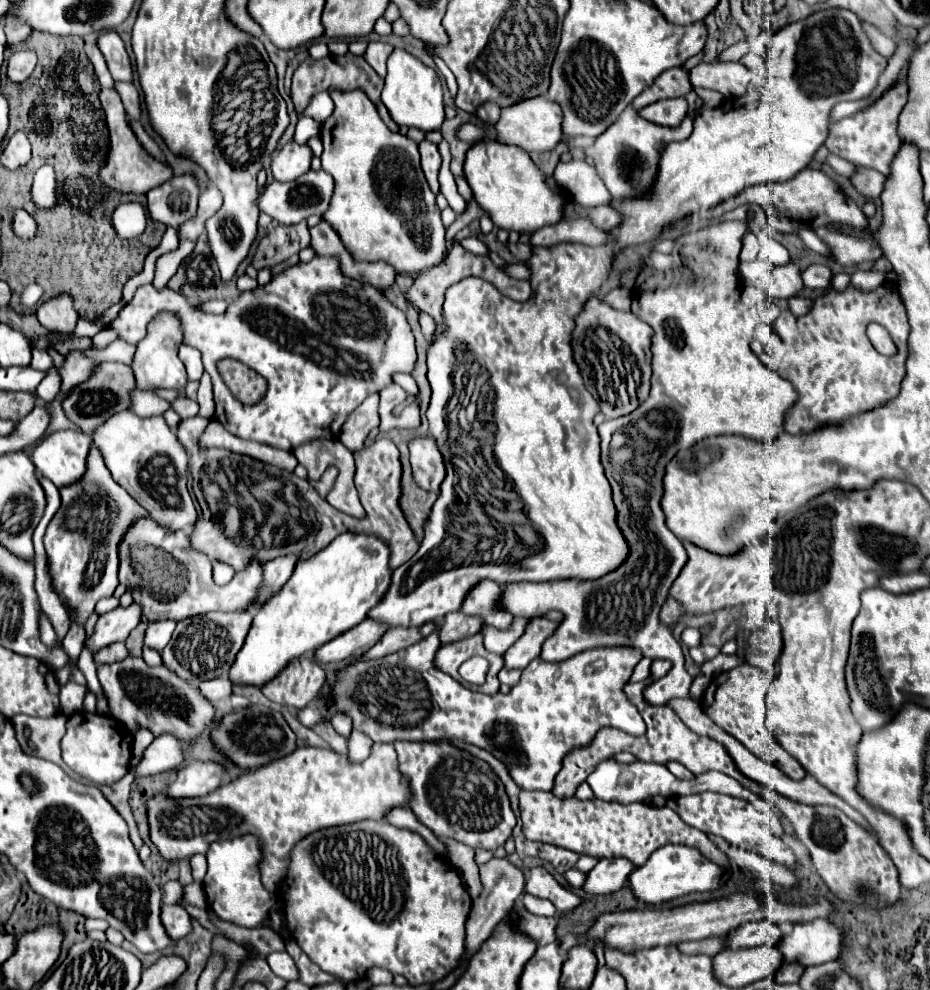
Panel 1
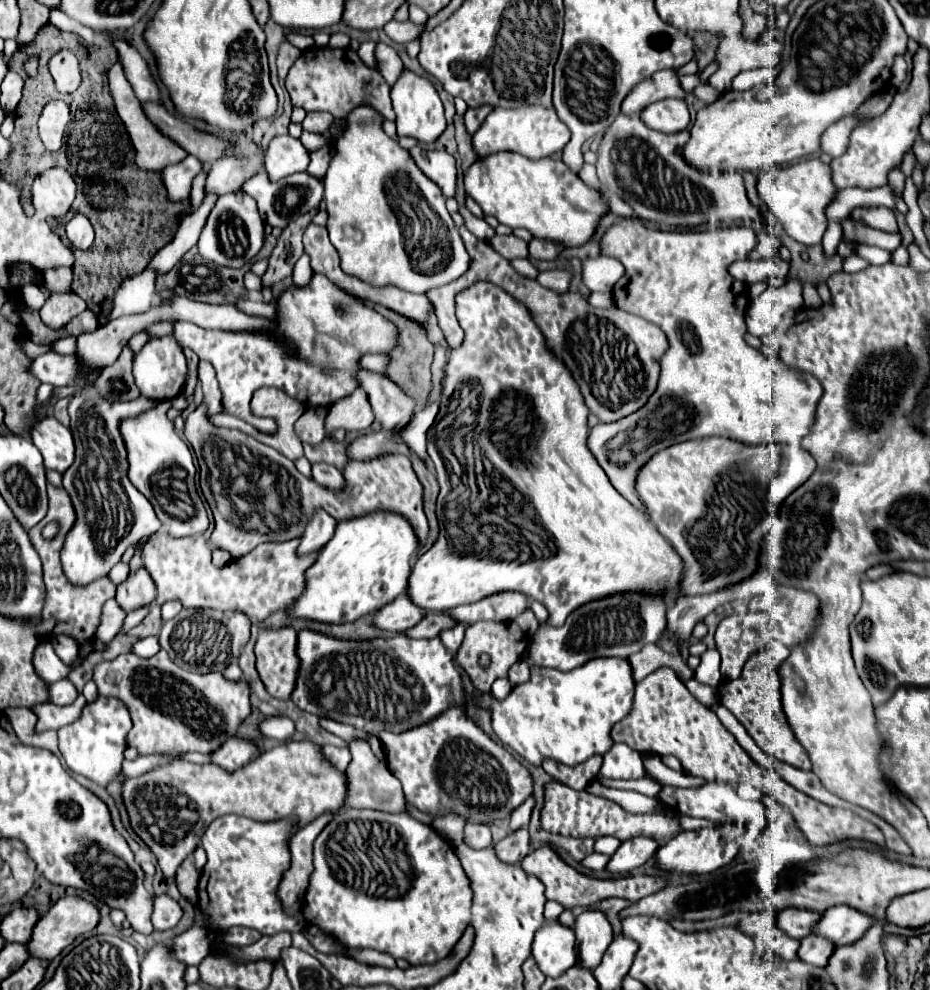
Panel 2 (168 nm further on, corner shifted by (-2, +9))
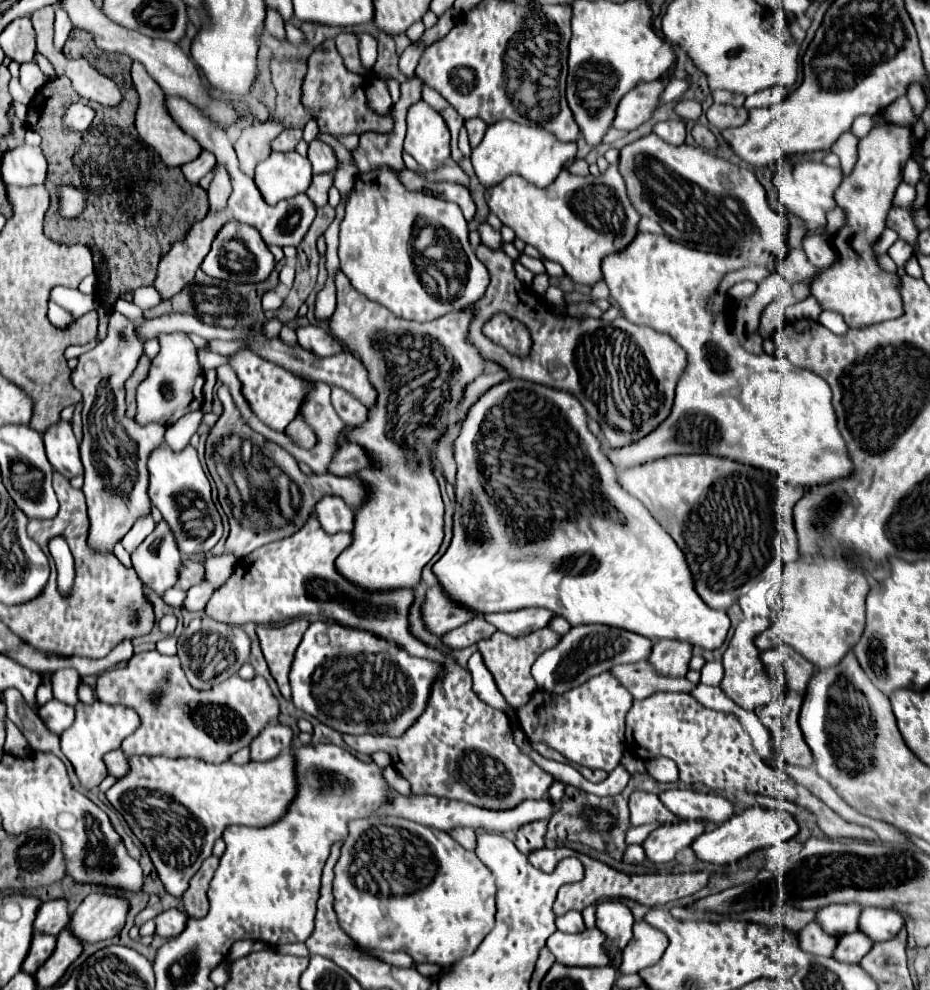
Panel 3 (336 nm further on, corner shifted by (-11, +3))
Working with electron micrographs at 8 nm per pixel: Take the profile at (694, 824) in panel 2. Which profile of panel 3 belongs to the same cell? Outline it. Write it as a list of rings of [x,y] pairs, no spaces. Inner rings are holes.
[[[635,791],[629,799],[629,809],[631,809],[631,823],[633,825],[643,825],[651,823],[655,819],[661,819],[661,823],[673,823],[679,821],[661,801],[655,793],[645,793],[645,791]]]

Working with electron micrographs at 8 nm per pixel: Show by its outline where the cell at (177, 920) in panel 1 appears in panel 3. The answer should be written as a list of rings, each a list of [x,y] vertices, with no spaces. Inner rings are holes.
[[[167,909],[155,917],[155,925],[157,925],[155,933],[161,937],[175,937],[183,931],[185,923],[187,923],[187,915],[183,911]]]

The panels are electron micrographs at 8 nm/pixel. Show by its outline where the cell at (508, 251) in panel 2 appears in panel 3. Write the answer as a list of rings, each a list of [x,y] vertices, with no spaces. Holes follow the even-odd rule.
[[[521,255],[519,263],[521,263],[521,265],[525,265],[525,267],[527,267],[531,273],[535,273],[535,275],[545,273],[545,267],[543,267],[543,263],[541,263],[539,259],[531,259],[531,257],[527,257],[527,255]]]

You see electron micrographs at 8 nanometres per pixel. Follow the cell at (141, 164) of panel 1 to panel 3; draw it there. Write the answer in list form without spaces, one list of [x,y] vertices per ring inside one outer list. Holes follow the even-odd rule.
[[[139,61],[133,63],[131,69],[131,79],[135,85],[135,91],[139,93],[139,111],[137,111],[137,121],[135,127],[139,131],[139,135],[145,139],[147,145],[151,145],[163,159],[163,163],[167,167],[181,167],[185,163],[189,163],[191,159],[197,159],[201,153],[201,145],[191,139],[175,121],[173,117],[169,117],[169,111],[165,107],[165,93],[163,89],[157,85],[157,81],[143,69],[143,65],[139,65]]]

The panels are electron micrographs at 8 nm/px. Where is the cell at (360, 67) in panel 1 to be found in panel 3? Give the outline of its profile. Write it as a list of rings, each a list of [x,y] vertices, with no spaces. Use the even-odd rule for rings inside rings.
[[[333,39],[323,41],[319,49],[309,57],[309,69],[303,81],[303,105],[313,109],[317,115],[317,125],[321,133],[329,135],[363,135],[367,131],[373,133],[389,133],[393,129],[393,119],[389,115],[377,115],[367,107],[365,87],[369,85],[369,77],[355,75],[347,71],[339,51],[335,49]]]

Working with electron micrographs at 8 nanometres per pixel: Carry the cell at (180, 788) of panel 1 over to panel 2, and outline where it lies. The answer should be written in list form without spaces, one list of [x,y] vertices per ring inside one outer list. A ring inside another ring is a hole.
[[[230,737],[222,747],[210,753],[210,763],[226,769],[226,771],[236,771],[242,765],[246,765],[252,757],[256,755],[256,745],[250,741],[242,741],[236,737]]]

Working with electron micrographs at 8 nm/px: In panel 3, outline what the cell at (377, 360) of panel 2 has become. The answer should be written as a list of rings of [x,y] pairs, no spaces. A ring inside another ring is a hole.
[[[317,325],[297,329],[297,337],[299,337],[299,345],[303,349],[309,349],[315,357],[331,357],[343,351],[339,341],[335,341],[335,337],[331,337],[325,329]]]

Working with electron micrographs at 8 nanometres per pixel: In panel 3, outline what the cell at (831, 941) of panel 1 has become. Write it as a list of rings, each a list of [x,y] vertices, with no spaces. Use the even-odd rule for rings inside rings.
[[[865,907],[859,921],[859,931],[867,933],[873,941],[887,941],[905,927],[901,913],[893,909],[871,909]]]

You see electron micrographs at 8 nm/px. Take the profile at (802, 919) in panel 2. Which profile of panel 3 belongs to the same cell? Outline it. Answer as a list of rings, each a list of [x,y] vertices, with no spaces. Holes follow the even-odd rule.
[[[827,905],[819,909],[817,921],[819,925],[831,933],[831,935],[843,935],[843,933],[853,933],[859,929],[859,913],[861,905]]]

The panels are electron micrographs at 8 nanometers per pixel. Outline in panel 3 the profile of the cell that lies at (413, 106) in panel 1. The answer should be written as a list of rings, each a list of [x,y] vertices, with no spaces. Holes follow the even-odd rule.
[[[425,101],[409,107],[405,151],[425,171],[435,171],[435,167],[443,165],[451,155],[449,129],[443,117]]]

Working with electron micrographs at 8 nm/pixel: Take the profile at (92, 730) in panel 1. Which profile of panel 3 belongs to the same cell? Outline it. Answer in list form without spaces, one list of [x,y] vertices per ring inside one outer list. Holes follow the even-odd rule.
[[[95,701],[93,705],[77,703],[75,705],[75,723],[65,729],[61,735],[61,751],[71,761],[79,781],[87,789],[97,789],[99,783],[107,777],[107,769],[103,763],[103,755],[119,749],[121,741],[129,737],[139,727],[139,717],[133,709],[123,705],[105,705],[101,701]]]

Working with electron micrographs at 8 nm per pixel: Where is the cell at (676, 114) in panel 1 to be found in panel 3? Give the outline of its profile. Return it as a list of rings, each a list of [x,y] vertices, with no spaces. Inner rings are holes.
[[[681,119],[661,121],[653,127],[653,131],[655,131],[657,137],[667,141],[669,145],[681,145],[685,141],[685,125],[683,125]]]

